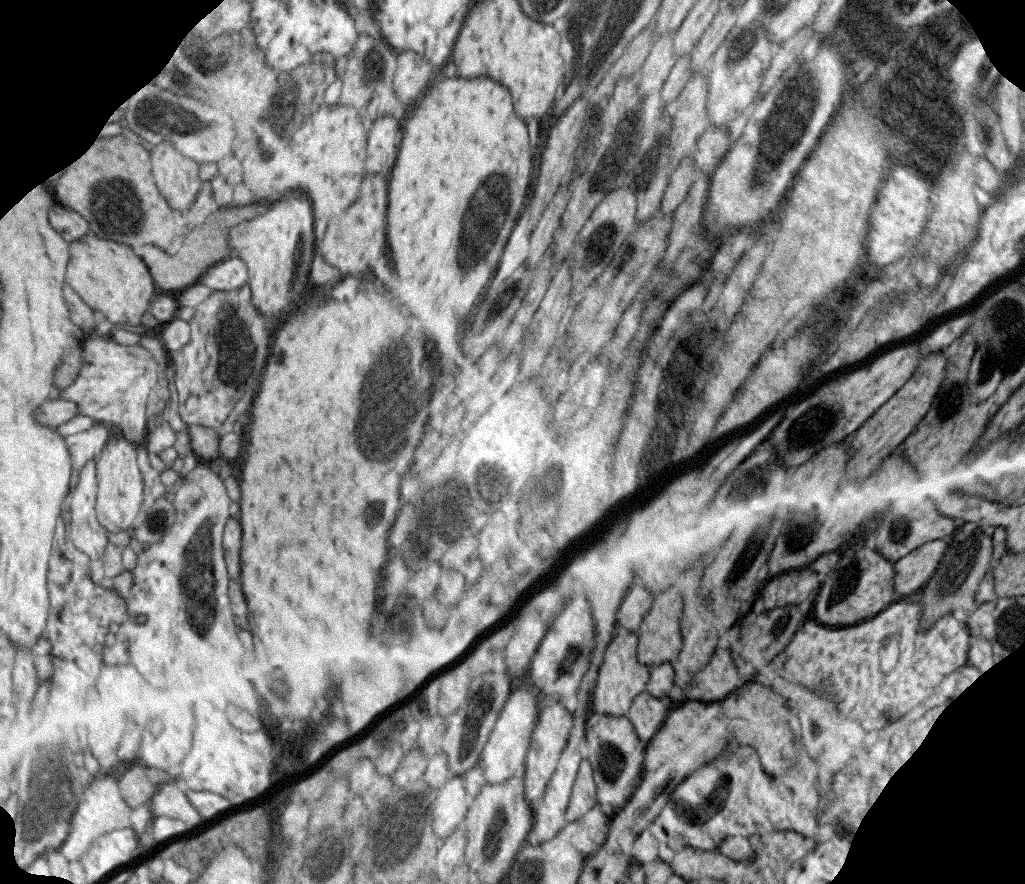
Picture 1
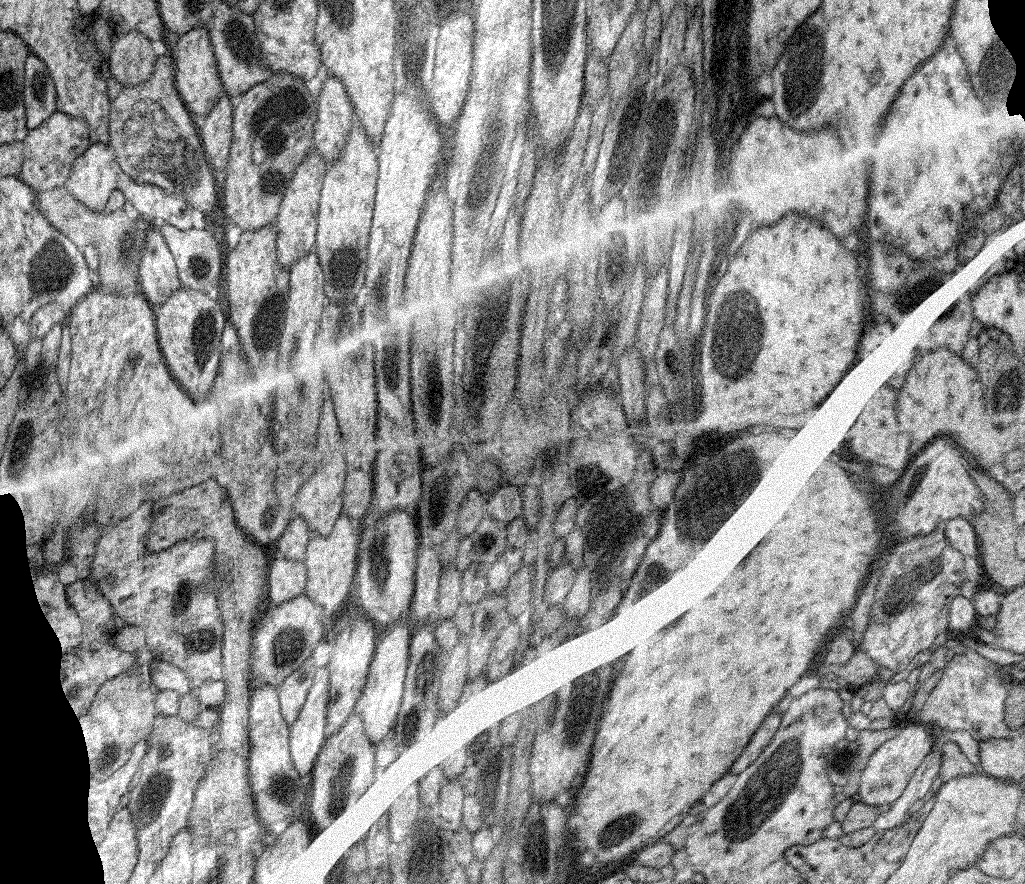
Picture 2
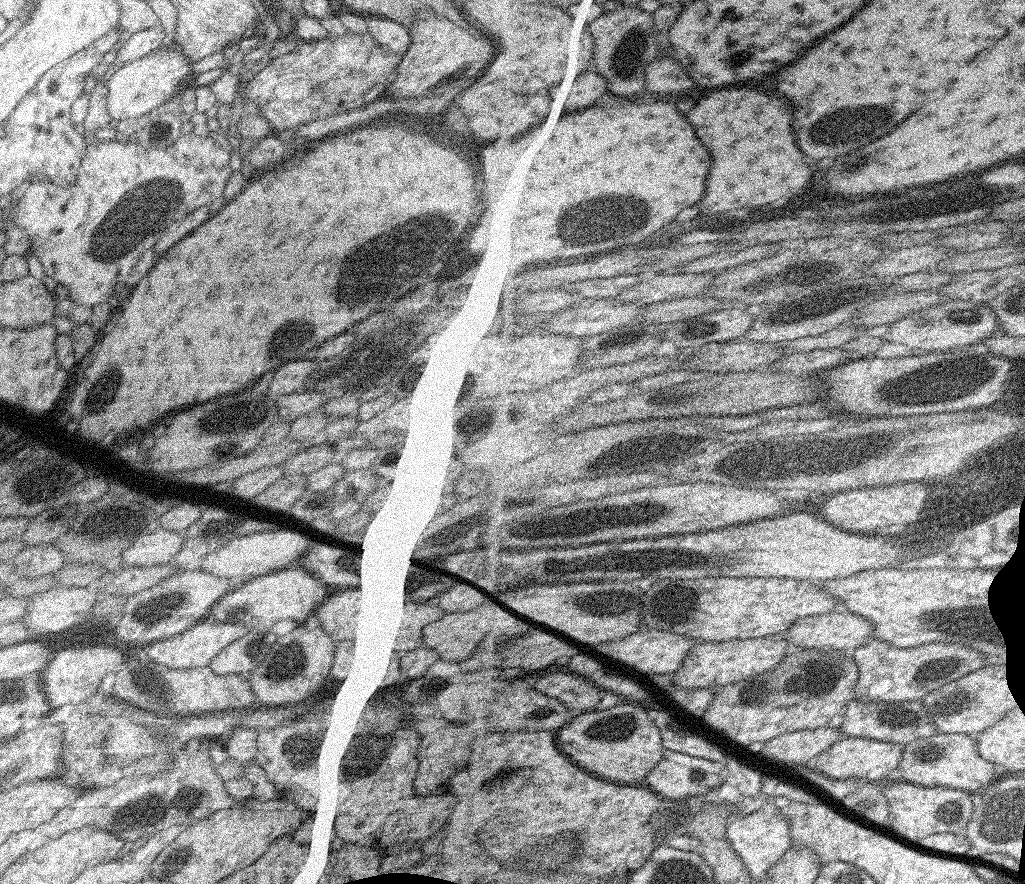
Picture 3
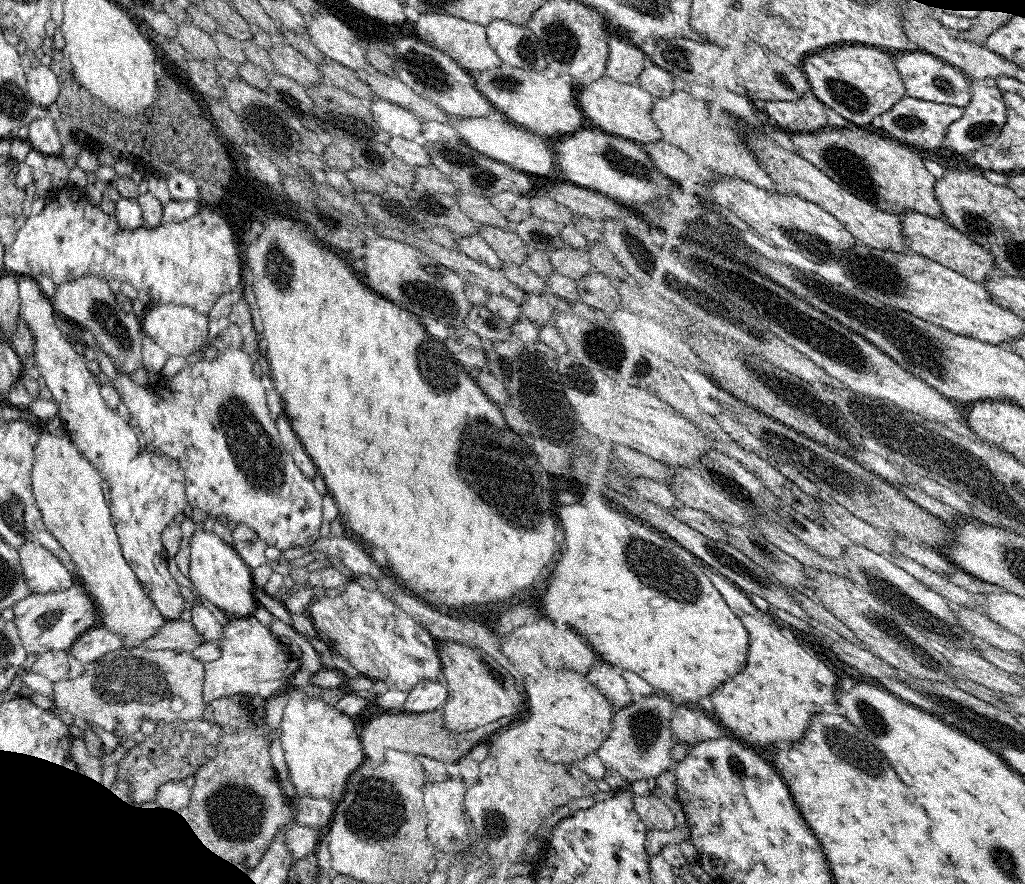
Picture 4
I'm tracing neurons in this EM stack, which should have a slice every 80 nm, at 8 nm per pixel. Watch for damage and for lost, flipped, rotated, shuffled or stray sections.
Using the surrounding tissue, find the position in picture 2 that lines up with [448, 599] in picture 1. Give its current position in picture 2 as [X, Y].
[553, 611]

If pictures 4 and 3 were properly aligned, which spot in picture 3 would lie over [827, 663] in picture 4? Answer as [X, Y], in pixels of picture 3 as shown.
[783, 205]

